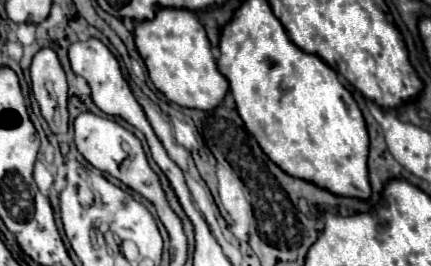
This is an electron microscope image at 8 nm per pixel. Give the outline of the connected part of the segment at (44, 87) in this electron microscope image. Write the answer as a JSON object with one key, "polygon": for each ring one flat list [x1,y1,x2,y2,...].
{"polygon":[[42,48,30,66,32,92,52,132,66,132,69,124,68,82,58,56]]}

